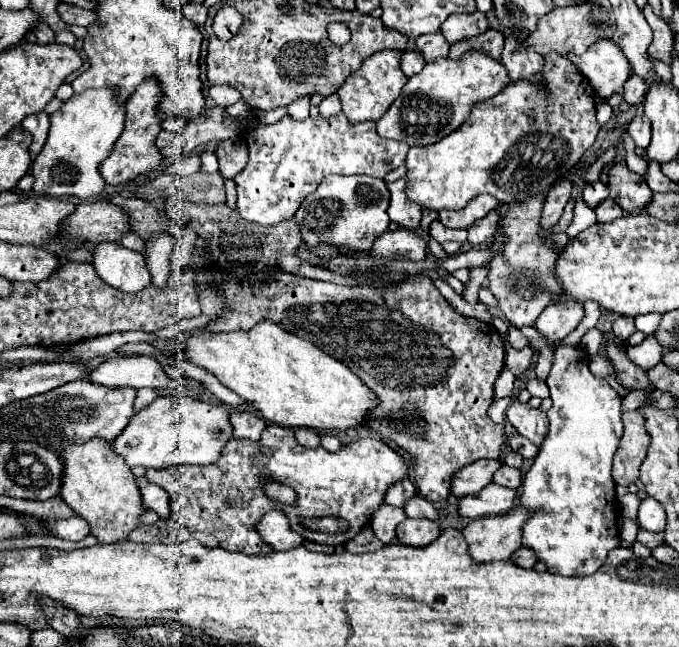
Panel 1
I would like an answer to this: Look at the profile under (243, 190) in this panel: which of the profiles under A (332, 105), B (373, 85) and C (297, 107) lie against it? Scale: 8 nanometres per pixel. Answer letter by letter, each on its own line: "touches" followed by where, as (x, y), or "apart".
A: touches (331, 117)
B: touches (356, 122)
C: touches (296, 119)

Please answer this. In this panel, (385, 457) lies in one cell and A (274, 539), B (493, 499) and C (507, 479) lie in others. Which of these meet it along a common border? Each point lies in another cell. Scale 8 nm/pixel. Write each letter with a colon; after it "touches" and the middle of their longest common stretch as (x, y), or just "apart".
A: touches (288, 523)
B: apart
C: apart

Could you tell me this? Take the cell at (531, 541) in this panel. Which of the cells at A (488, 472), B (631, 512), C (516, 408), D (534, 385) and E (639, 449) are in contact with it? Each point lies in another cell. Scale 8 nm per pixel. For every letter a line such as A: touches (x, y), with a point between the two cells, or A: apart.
A: apart
B: touches (618, 507)
C: touches (547, 431)
D: touches (547, 386)
E: touches (617, 449)

